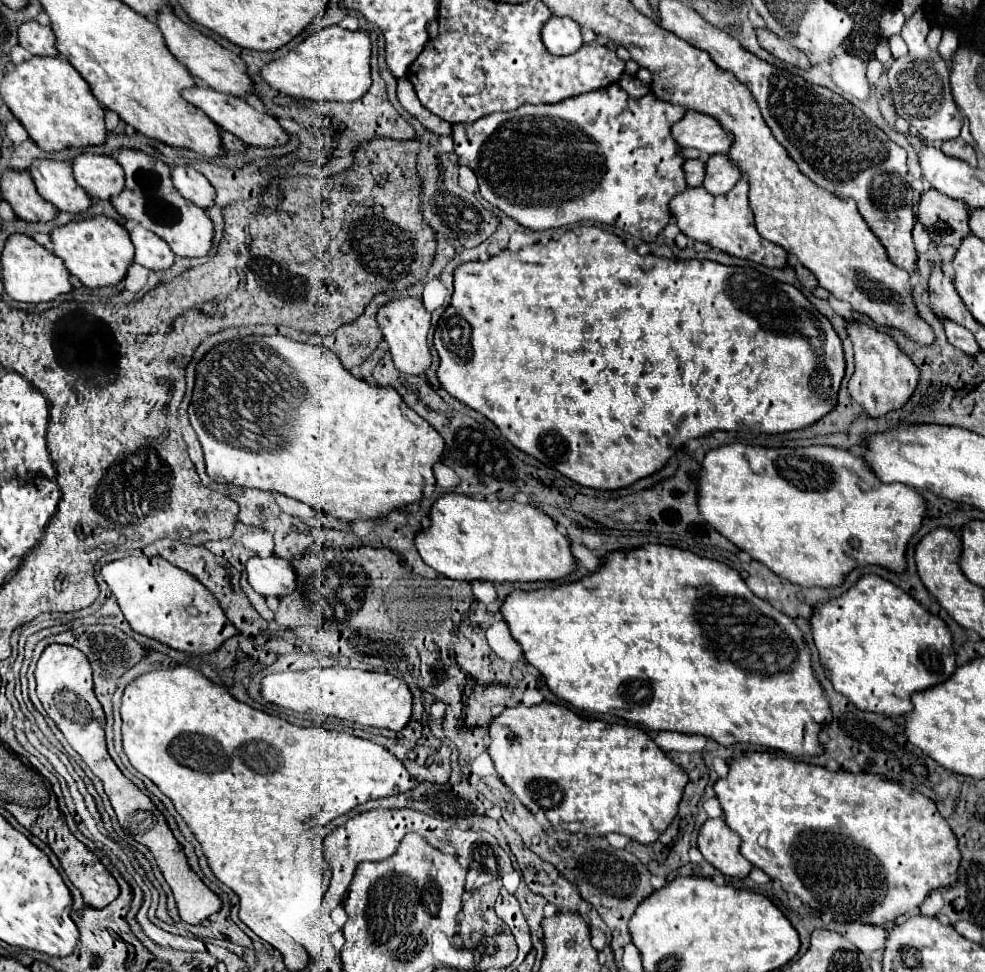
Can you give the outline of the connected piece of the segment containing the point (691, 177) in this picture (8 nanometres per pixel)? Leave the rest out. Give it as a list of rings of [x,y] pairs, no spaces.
[[[687,160],[683,170],[685,170],[687,186],[701,186],[703,184],[703,178],[705,178],[705,162],[703,160]]]

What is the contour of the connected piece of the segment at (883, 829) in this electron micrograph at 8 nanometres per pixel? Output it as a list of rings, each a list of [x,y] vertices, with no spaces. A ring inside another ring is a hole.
[[[757,752],[745,758],[739,758],[731,764],[729,774],[725,778],[721,778],[715,784],[715,792],[717,798],[723,806],[725,812],[725,822],[731,830],[739,832],[741,836],[741,854],[757,868],[761,868],[763,872],[767,872],[775,882],[781,884],[781,888],[787,894],[795,894],[801,898],[803,904],[811,906],[813,910],[821,912],[821,914],[831,914],[831,918],[839,924],[849,924],[849,922],[861,922],[861,924],[873,924],[873,926],[887,926],[893,924],[897,918],[905,916],[907,912],[919,908],[923,904],[923,900],[939,888],[947,888],[953,882],[957,882],[957,870],[959,870],[959,862],[961,862],[961,852],[957,846],[957,838],[951,832],[947,820],[937,812],[935,802],[923,794],[919,794],[913,788],[907,788],[899,782],[891,782],[883,776],[877,774],[853,774],[853,772],[831,772],[823,766],[815,766],[815,764],[807,764],[807,762],[795,762],[783,756],[771,756],[769,752]],[[763,830],[769,830],[769,844],[767,848],[761,848],[757,844],[757,838]]]

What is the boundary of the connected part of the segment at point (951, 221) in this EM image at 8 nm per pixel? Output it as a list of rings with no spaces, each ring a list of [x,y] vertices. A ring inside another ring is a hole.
[[[937,190],[923,194],[917,204],[917,216],[931,232],[935,244],[957,244],[969,230],[969,208],[955,198],[949,198]]]

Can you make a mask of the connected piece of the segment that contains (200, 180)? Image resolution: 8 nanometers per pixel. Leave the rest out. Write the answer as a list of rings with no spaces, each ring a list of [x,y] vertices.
[[[175,166],[171,170],[171,174],[173,174],[173,184],[177,186],[177,190],[183,198],[187,198],[189,202],[193,202],[195,206],[199,206],[203,210],[213,206],[215,188],[203,174],[199,174],[191,166]]]

